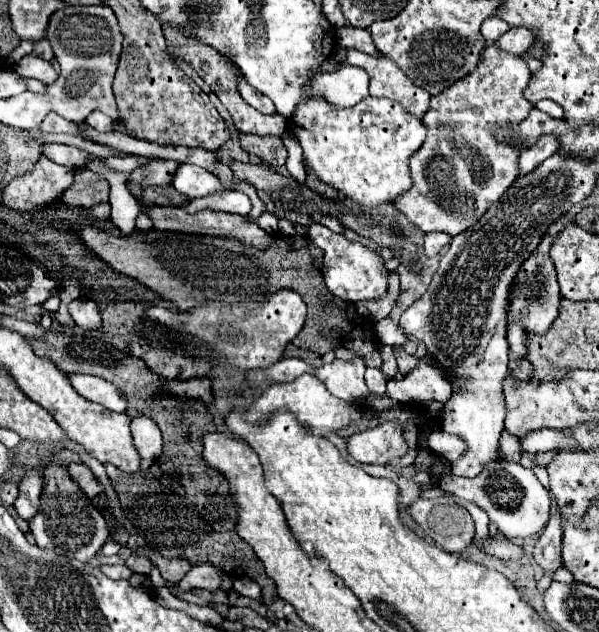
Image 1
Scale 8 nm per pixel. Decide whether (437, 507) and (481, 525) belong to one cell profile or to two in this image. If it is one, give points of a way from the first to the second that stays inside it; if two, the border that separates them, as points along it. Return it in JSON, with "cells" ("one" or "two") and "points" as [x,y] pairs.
{"cells":"two","points":[[458,501],[460,506],[463,506],[464,508],[466,508],[466,510],[470,512],[475,522],[475,538],[473,539],[473,546]]}

